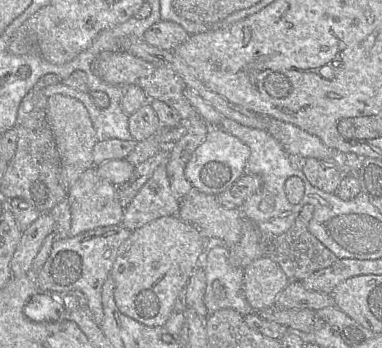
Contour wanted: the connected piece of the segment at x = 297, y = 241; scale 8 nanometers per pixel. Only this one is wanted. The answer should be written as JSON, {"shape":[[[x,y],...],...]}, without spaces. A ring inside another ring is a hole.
{"shape":[[[304,205],[291,228],[283,234],[273,237],[268,242],[267,255],[276,262],[291,281],[301,281],[312,273],[334,264],[338,258],[326,248],[309,229],[308,223],[314,207]]]}

